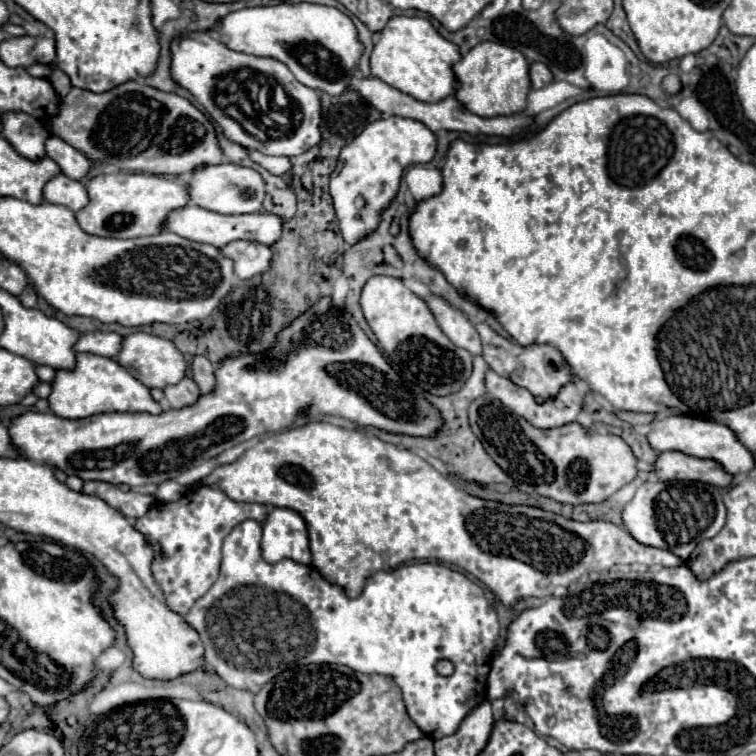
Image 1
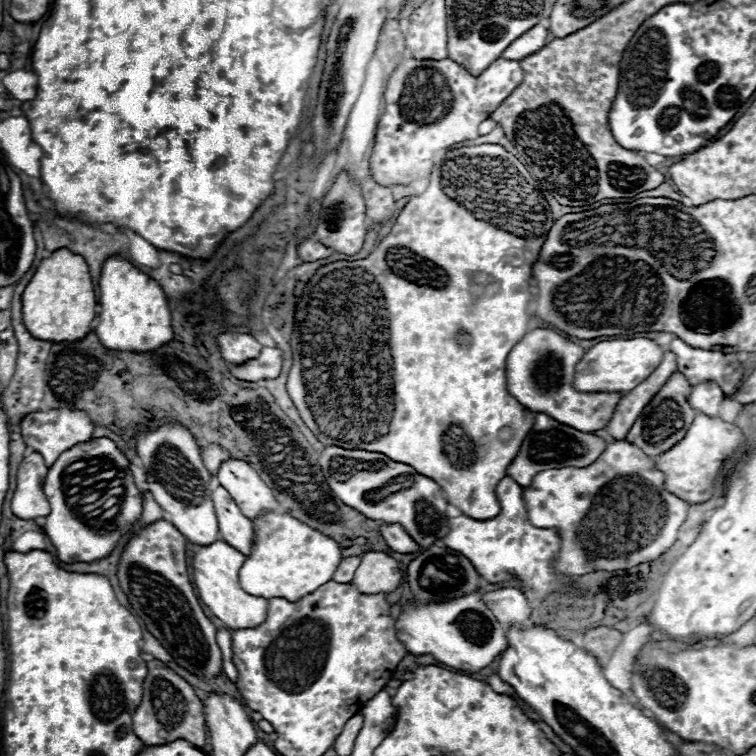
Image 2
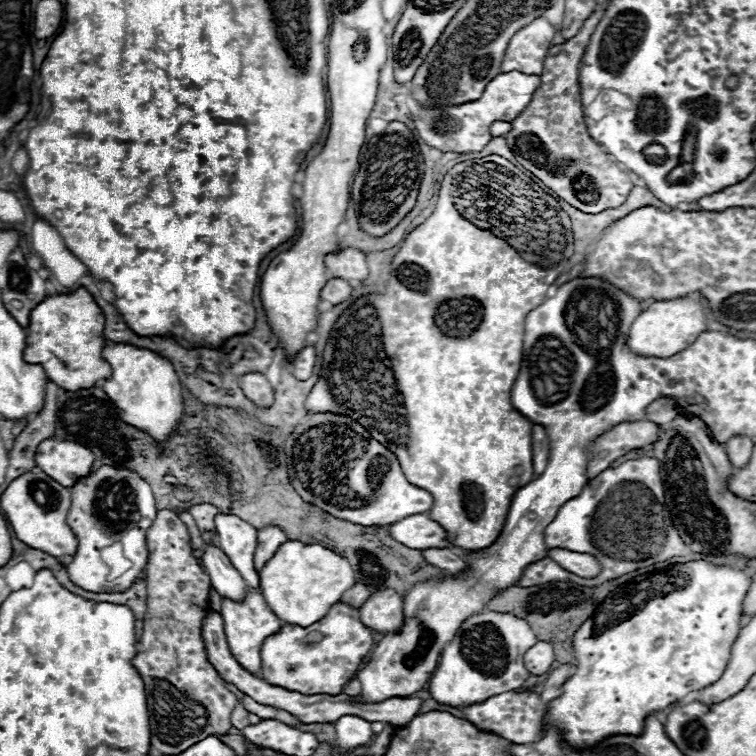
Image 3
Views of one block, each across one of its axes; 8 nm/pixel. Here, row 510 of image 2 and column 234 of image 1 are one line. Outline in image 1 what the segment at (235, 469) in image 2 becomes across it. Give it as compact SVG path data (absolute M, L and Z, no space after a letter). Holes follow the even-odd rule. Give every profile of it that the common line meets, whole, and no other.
M246 240L230 242L228 246L222 248L222 254L234 260L236 276L242 280L266 272L272 262L272 250L268 246Z

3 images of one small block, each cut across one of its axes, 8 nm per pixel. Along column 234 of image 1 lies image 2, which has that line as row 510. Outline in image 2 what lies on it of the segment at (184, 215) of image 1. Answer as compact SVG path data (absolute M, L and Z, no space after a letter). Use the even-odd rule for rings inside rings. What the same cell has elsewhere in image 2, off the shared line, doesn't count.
M222 486L212 492L212 502L218 516L222 540L248 556L254 544L254 524L240 512L238 504Z

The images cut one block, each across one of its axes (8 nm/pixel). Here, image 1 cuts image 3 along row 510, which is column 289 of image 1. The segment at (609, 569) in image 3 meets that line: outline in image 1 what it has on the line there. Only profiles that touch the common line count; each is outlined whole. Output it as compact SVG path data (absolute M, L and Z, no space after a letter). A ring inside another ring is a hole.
M254 520L238 524L226 536L218 580L194 602L190 614L186 614L186 622L200 634L204 664L226 684L234 688L246 688L246 682L264 686L270 678L278 676L284 666L292 664L344 664L364 674L388 674L404 694L408 716L432 740L454 734L458 724L486 700L486 678L500 626L494 608L474 580L440 564L402 564L392 570L370 574L362 592L356 598L350 598L314 566L304 566L290 558L284 558L278 564L264 562L260 556L260 538L262 526ZM442 658L454 664L450 676L440 676L436 672L436 662Z

